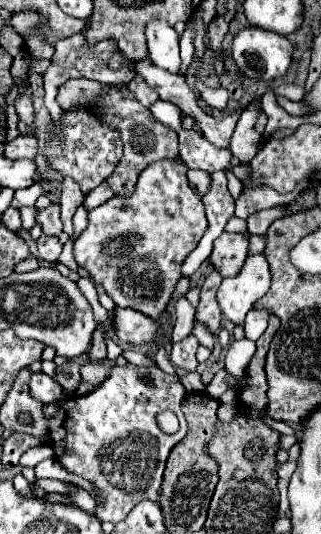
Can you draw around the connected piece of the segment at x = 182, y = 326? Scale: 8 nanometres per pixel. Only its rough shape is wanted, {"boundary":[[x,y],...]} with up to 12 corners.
{"boundary":[[182,297],[176,301],[176,325],[170,345],[192,333],[194,307]]}

